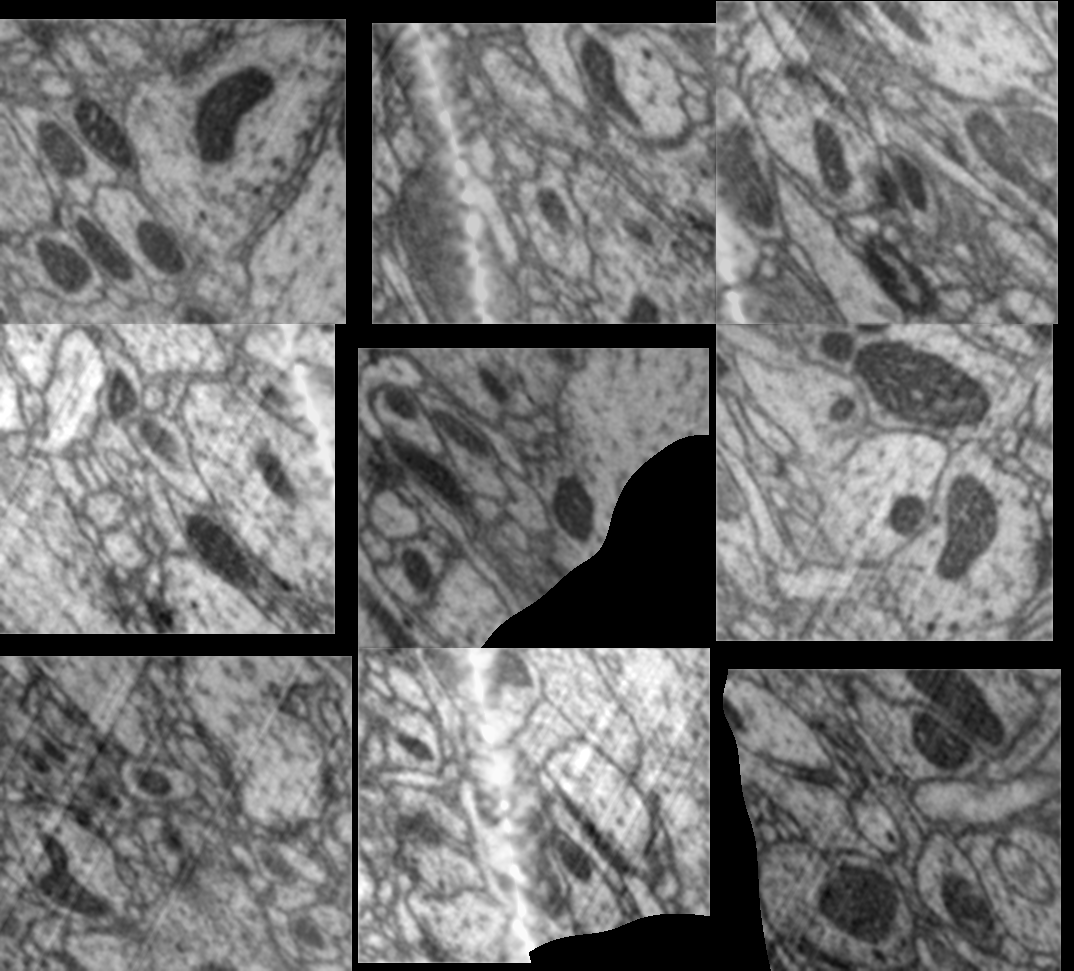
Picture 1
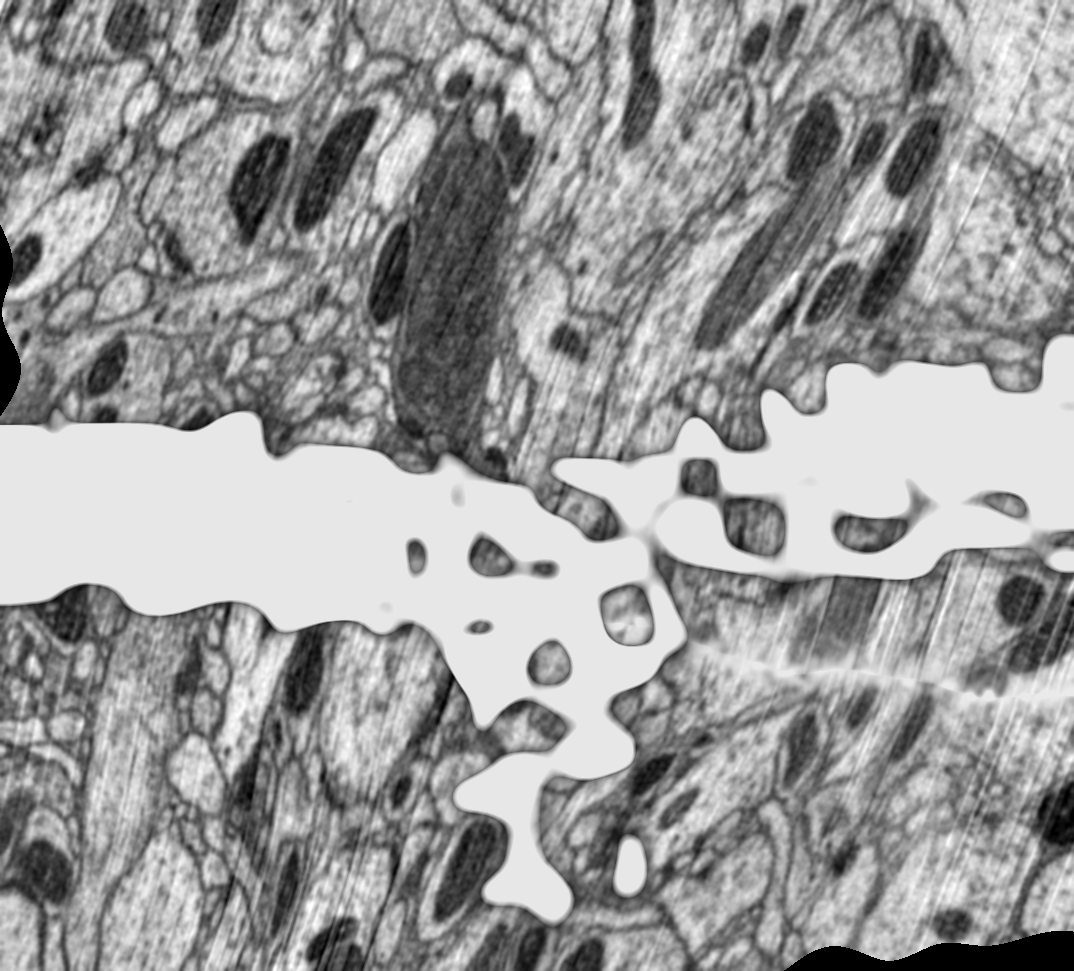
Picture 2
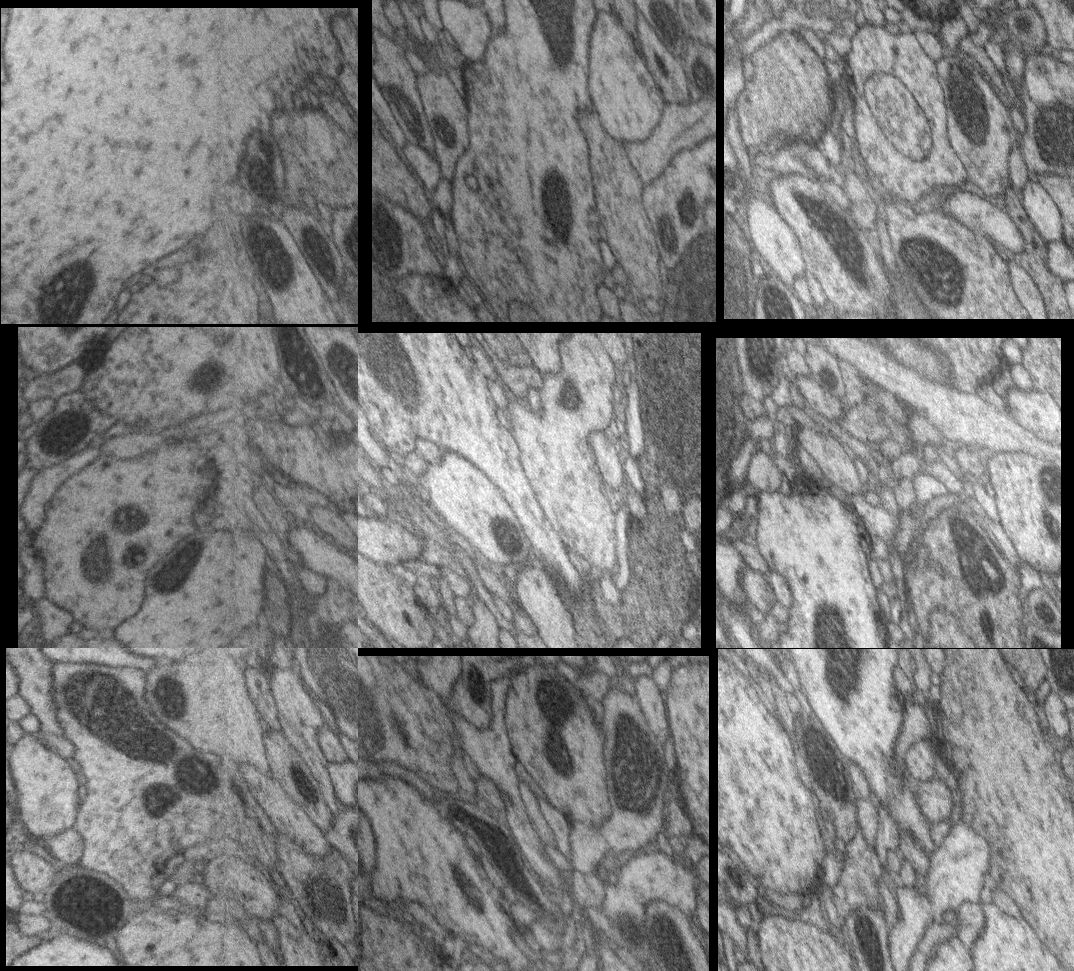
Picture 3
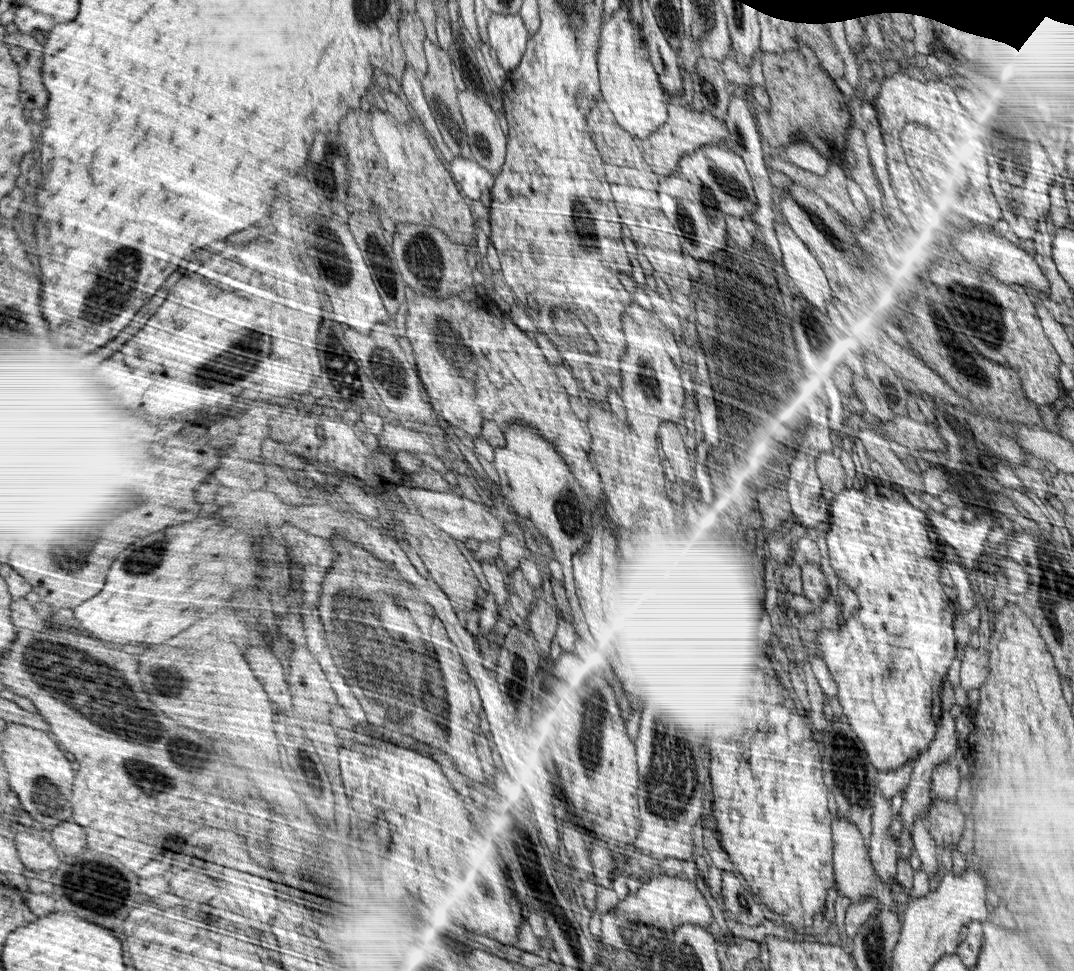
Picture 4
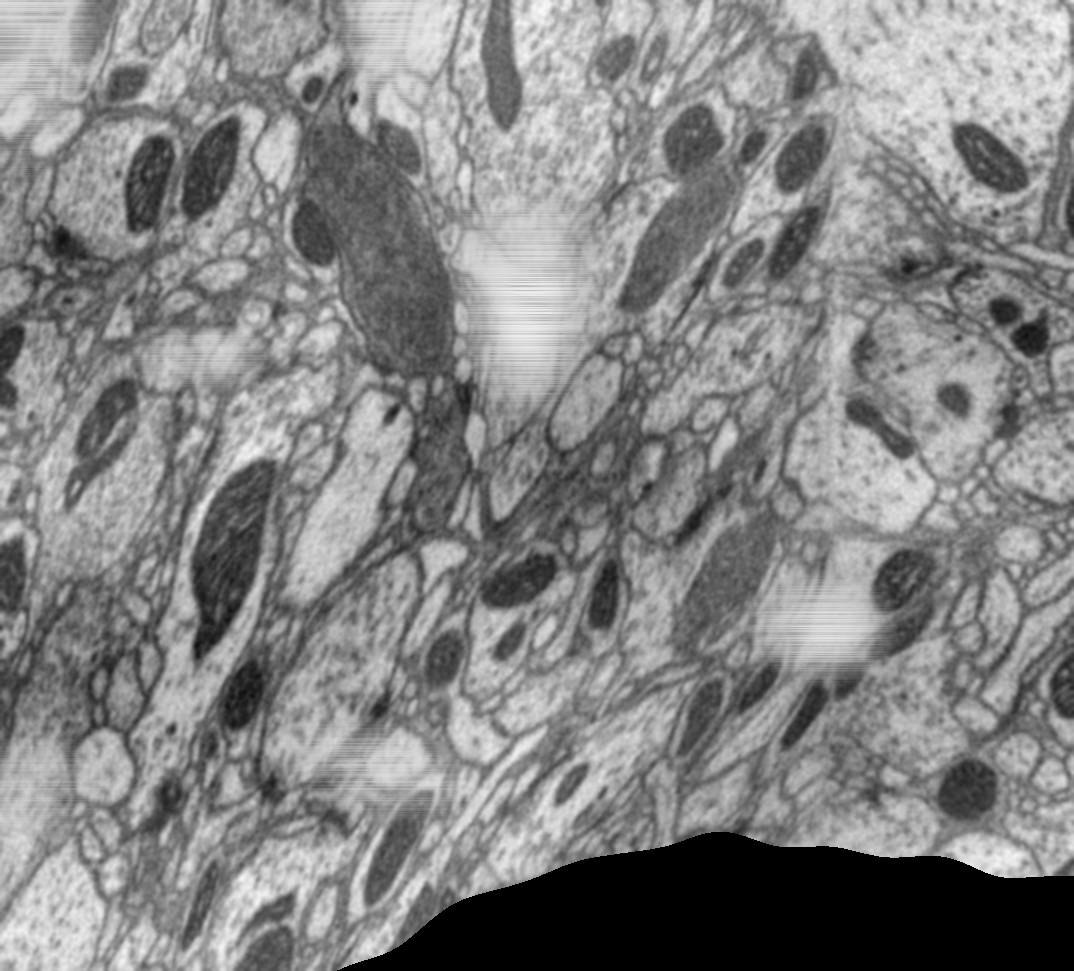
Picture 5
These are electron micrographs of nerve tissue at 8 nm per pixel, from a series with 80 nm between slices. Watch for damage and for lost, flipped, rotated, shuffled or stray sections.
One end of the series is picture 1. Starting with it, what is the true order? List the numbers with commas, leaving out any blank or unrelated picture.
1, 4, 3, 2, 5

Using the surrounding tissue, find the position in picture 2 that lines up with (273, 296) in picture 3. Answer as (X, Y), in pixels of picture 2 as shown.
(899, 205)

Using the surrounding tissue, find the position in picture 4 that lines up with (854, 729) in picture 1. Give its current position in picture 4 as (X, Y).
(1070, 359)

